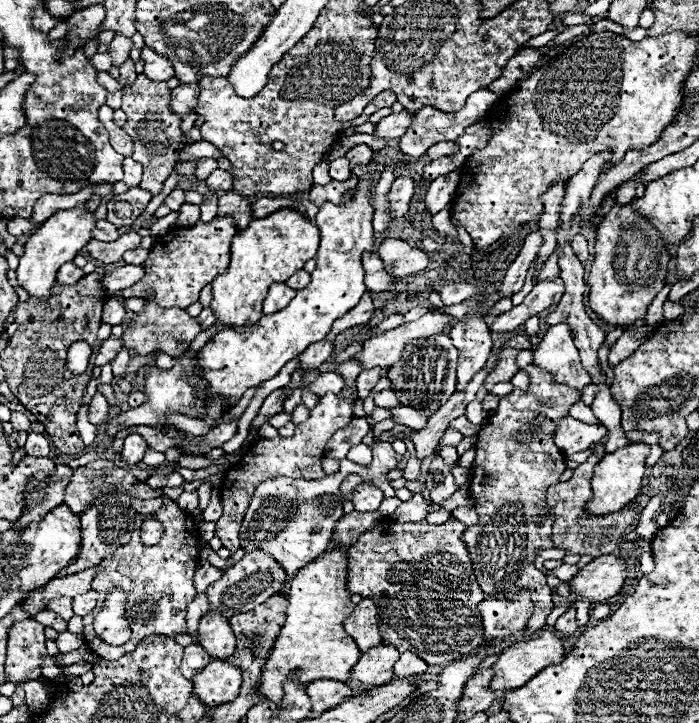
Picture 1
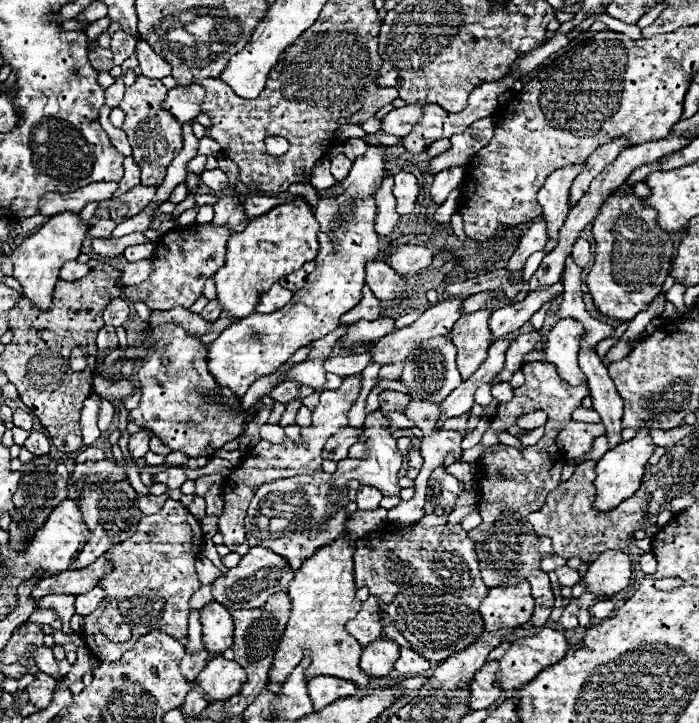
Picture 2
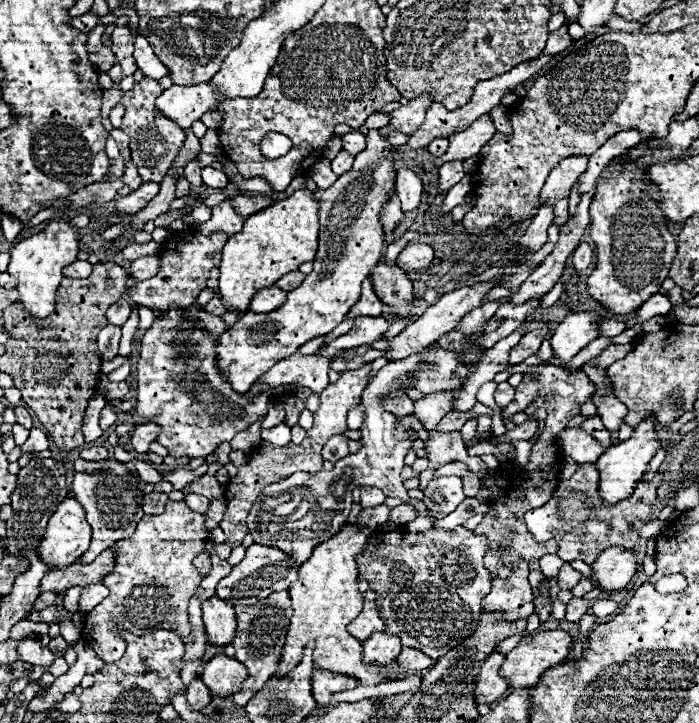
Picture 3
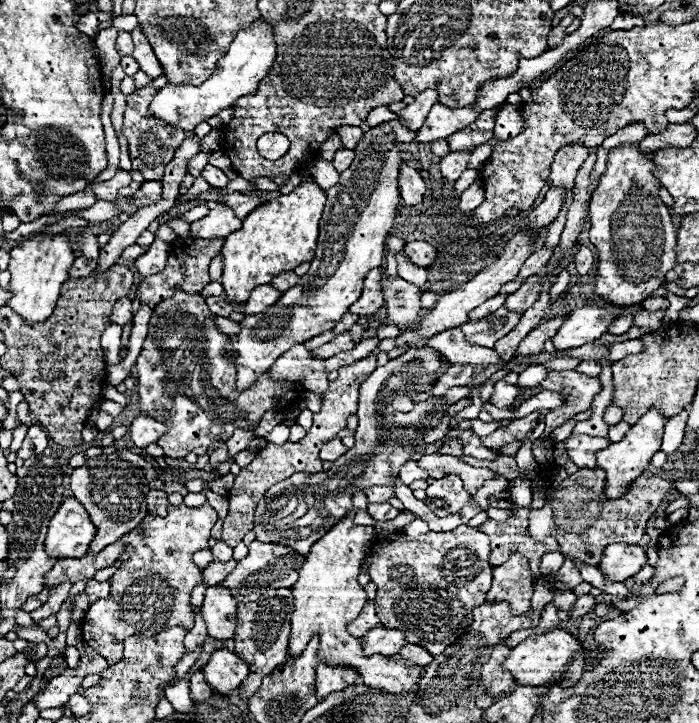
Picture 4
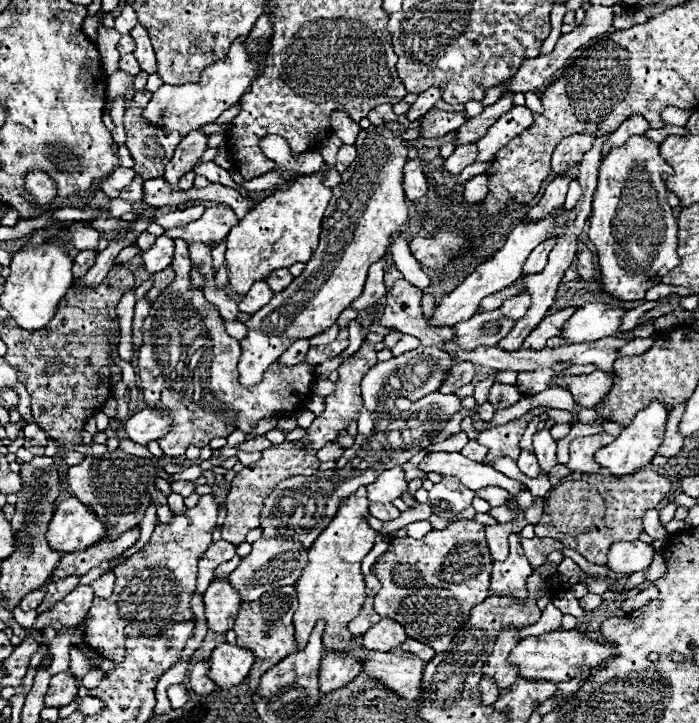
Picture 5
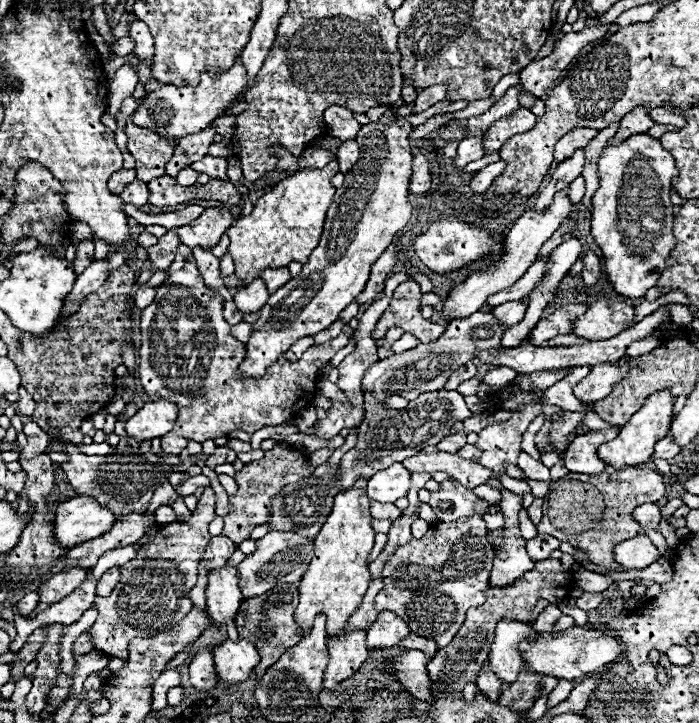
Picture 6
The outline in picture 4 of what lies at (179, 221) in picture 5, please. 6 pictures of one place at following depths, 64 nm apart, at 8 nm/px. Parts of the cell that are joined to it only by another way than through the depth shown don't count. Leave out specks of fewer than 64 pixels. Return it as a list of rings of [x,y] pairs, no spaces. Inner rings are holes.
[[[202,204],[202,206],[196,206],[196,208],[192,208],[192,210],[188,210],[186,214],[182,214],[182,216],[178,216],[178,218],[182,218],[182,220],[186,220],[188,224],[192,224],[192,222],[196,222],[196,220],[200,220],[200,218],[204,218],[208,214],[208,208]]]

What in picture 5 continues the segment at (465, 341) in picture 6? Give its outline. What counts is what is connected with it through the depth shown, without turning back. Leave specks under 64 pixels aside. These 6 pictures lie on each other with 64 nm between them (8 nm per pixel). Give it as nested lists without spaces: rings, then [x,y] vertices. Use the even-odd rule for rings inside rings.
[[[500,310],[476,314],[466,322],[454,326],[454,342],[464,350],[474,350],[478,346],[496,346],[510,330],[514,320],[508,320]],[[420,346],[418,350],[410,350],[410,352],[404,352],[400,356],[394,356],[386,362],[378,362],[374,368],[368,370],[368,374],[376,374],[382,372],[382,378],[376,378],[376,376],[364,376],[362,380],[362,400],[370,400],[374,406],[380,406],[388,400],[394,400],[394,398],[408,398],[408,400],[420,400],[424,396],[428,396],[428,392],[436,392],[438,386],[442,384],[442,378],[444,374],[450,370],[450,366],[456,364],[454,360],[450,360],[446,356],[446,352],[442,352],[440,348],[430,348],[430,346]]]

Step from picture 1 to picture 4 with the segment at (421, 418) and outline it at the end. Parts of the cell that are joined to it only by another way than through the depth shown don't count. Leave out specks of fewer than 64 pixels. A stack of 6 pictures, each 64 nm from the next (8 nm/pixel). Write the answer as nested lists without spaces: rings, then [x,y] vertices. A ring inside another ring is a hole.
[[[454,386],[454,388],[450,388],[450,390],[448,390],[448,394],[446,394],[446,396],[442,396],[442,398],[446,400],[446,404],[448,404],[448,406],[452,406],[452,404],[456,404],[458,400],[466,398],[468,394],[470,394],[470,388],[468,388],[468,386]]]

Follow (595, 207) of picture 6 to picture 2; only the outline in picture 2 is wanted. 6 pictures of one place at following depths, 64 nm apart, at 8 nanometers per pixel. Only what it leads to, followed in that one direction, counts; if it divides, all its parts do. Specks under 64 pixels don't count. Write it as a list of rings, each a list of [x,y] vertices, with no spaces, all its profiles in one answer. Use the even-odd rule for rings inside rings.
[[[618,192],[610,194],[598,210],[592,234],[596,240],[596,256],[586,284],[594,306],[608,318],[630,322],[662,292],[674,254],[672,238],[658,228],[656,210],[644,206],[642,198],[634,192],[624,196]]]

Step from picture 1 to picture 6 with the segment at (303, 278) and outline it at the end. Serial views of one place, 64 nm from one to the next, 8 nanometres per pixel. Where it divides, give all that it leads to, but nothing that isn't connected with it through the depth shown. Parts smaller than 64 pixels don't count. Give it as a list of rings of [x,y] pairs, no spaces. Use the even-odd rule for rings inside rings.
[[[268,268],[268,270],[264,270],[264,272],[260,274],[260,278],[266,282],[270,294],[276,292],[278,288],[282,288],[288,280],[292,280],[288,268]]]

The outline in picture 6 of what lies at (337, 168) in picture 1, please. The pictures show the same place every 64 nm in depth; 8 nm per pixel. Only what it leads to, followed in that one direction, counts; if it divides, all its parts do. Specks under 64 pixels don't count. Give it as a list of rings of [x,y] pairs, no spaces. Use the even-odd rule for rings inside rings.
[[[342,142],[336,158],[340,164],[340,172],[346,174],[358,162],[358,144],[356,142]]]

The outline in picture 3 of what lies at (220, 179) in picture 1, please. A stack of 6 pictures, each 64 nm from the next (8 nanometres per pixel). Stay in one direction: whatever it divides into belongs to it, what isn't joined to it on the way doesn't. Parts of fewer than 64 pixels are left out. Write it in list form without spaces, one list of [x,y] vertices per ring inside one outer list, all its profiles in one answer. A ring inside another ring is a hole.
[[[210,166],[202,168],[202,180],[210,188],[226,188],[226,184],[228,184],[228,176],[222,170],[216,170]]]

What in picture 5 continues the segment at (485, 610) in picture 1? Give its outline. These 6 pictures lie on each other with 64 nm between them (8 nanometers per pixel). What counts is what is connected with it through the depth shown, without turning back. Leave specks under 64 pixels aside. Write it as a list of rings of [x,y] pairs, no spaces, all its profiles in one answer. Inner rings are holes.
[[[510,536],[508,560],[494,562],[490,576],[490,596],[516,596],[516,600],[524,600],[524,596],[528,596],[524,584],[528,574],[532,574],[532,566],[524,556],[518,538]]]

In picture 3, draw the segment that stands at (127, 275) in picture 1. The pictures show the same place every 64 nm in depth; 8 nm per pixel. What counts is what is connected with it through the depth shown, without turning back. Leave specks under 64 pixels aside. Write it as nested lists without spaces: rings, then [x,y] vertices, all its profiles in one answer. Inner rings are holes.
[[[160,250],[154,252],[152,256],[144,256],[144,258],[138,258],[130,264],[128,268],[128,276],[134,280],[134,282],[140,282],[140,280],[148,280],[152,276],[156,276],[158,272],[158,262],[160,262]]]

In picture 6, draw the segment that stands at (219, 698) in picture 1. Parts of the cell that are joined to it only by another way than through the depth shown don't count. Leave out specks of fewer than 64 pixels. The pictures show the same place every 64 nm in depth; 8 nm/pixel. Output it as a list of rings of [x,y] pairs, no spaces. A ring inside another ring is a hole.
[[[226,640],[220,646],[212,650],[214,654],[214,666],[218,680],[238,684],[246,680],[254,666],[260,662],[260,654],[254,648],[254,644],[248,644],[246,640]]]

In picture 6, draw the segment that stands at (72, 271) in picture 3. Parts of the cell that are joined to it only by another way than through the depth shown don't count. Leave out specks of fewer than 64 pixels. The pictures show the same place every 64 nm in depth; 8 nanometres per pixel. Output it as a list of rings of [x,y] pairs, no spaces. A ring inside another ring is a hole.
[[[80,242],[76,244],[76,260],[74,260],[74,272],[80,274],[84,268],[88,268],[94,262],[94,242]]]

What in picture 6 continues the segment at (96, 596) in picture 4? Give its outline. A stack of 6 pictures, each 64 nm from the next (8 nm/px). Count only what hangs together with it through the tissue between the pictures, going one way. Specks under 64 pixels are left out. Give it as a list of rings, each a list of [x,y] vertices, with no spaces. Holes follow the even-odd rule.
[[[118,566],[106,570],[106,572],[102,574],[102,578],[98,580],[98,584],[96,584],[96,590],[98,590],[96,594],[98,594],[98,596],[110,596],[110,592],[112,592],[112,588],[116,586],[118,580],[120,580],[120,570],[118,570]]]

